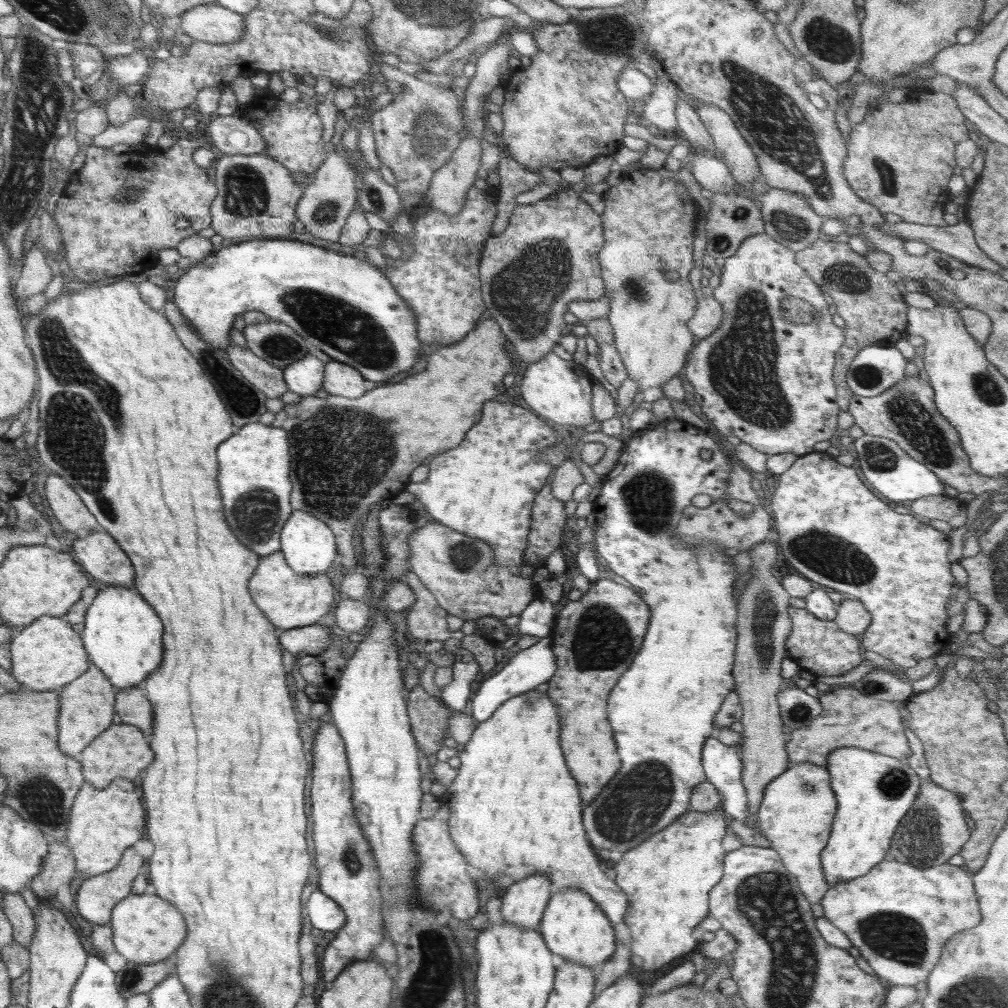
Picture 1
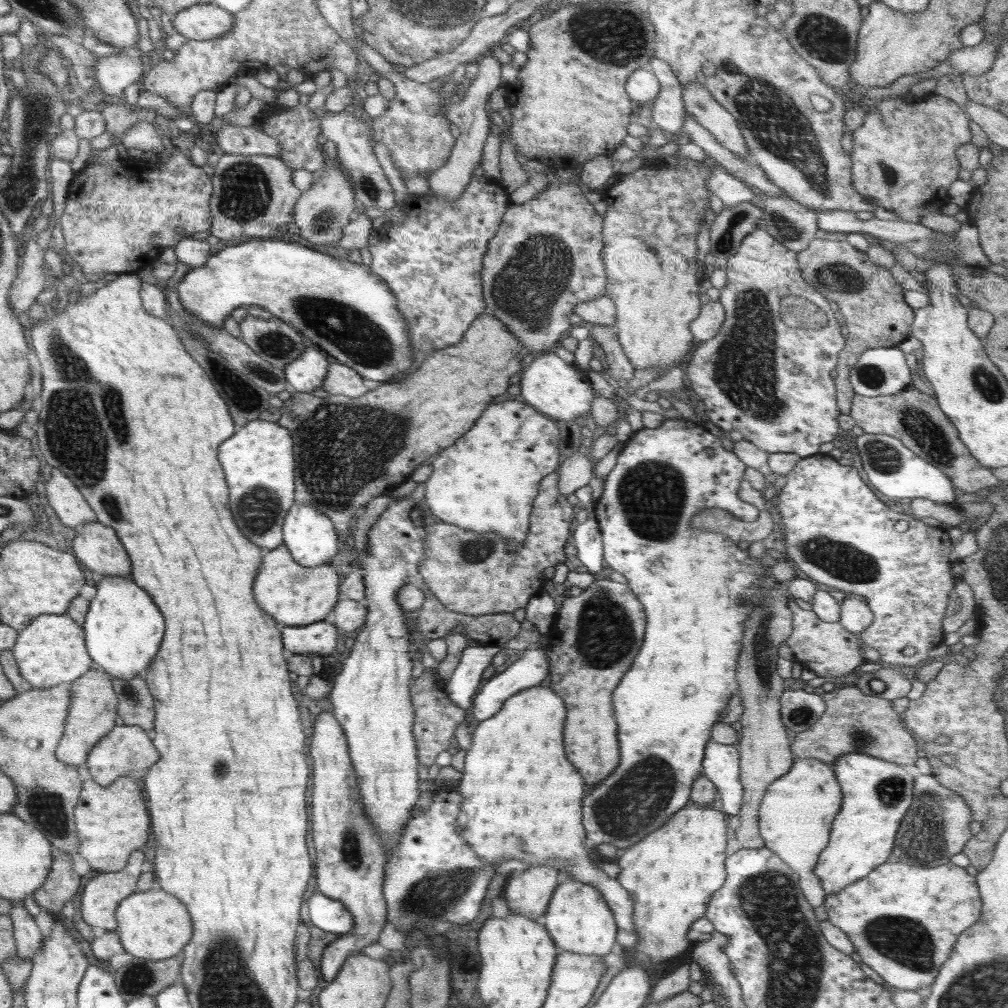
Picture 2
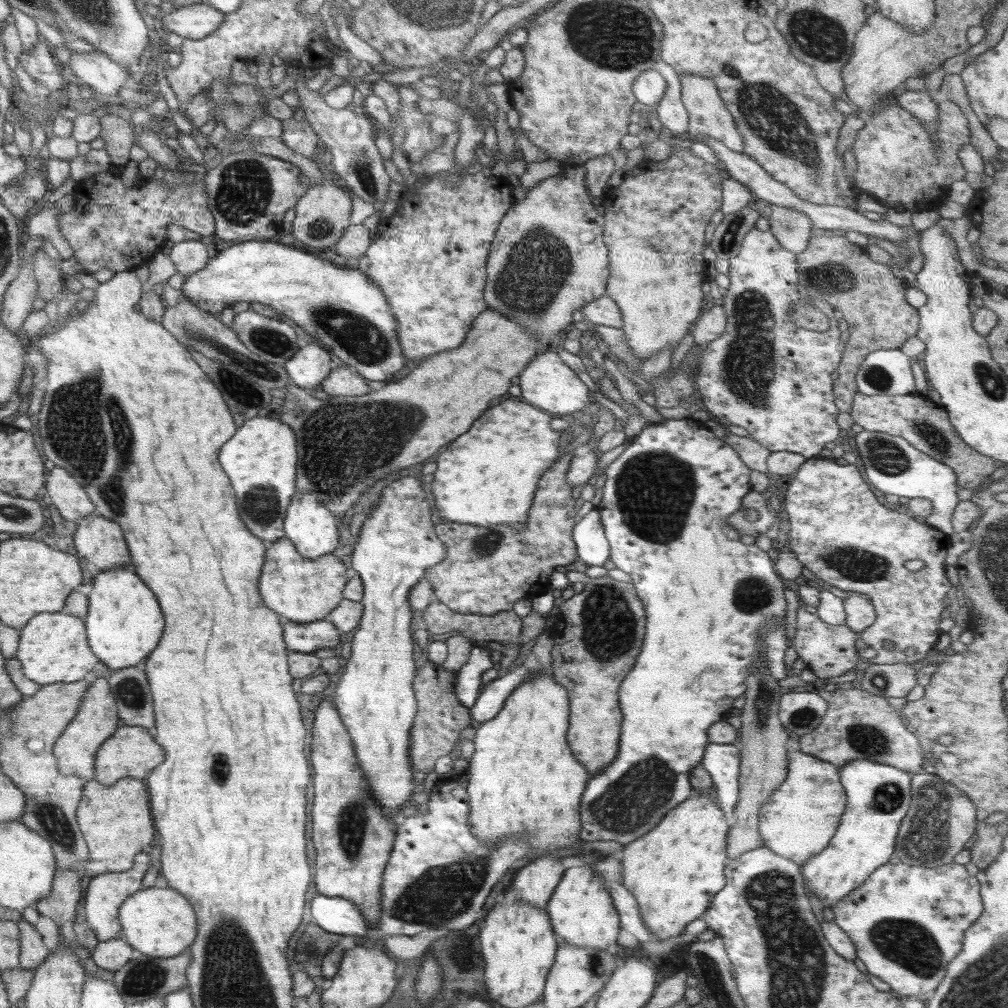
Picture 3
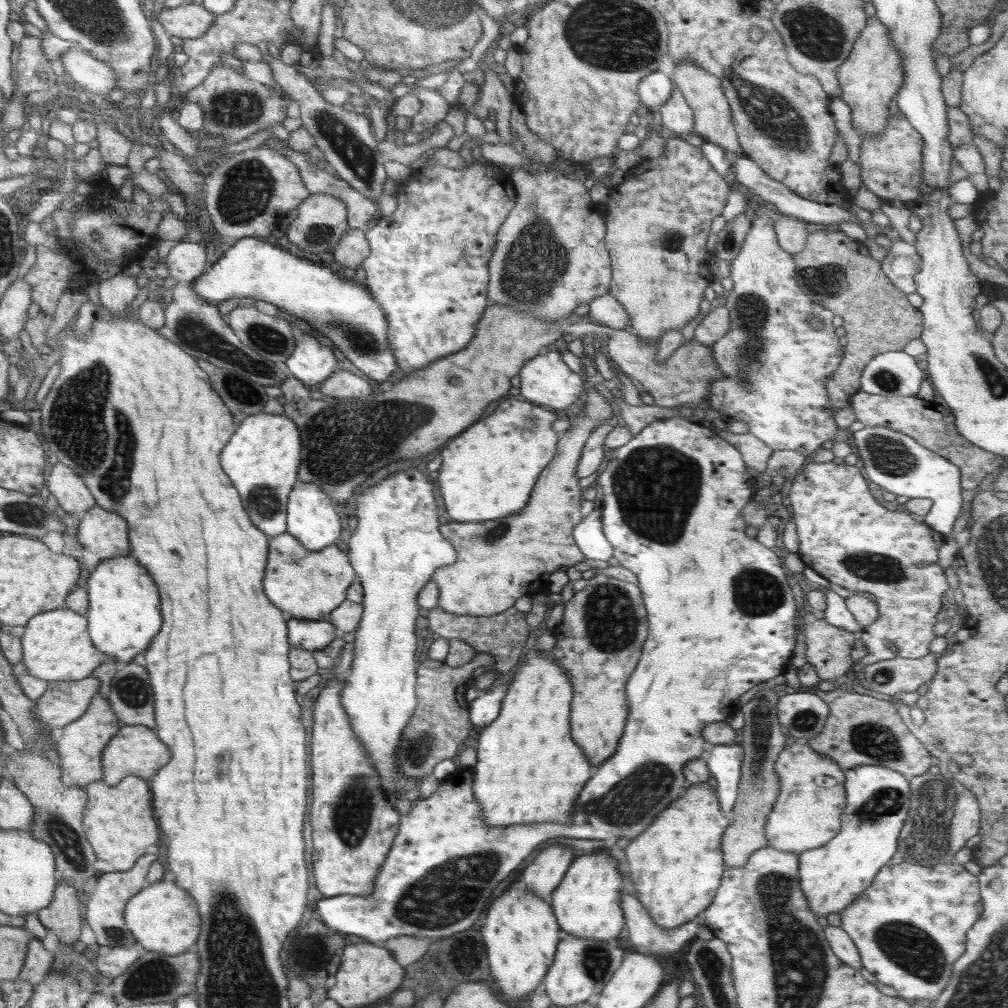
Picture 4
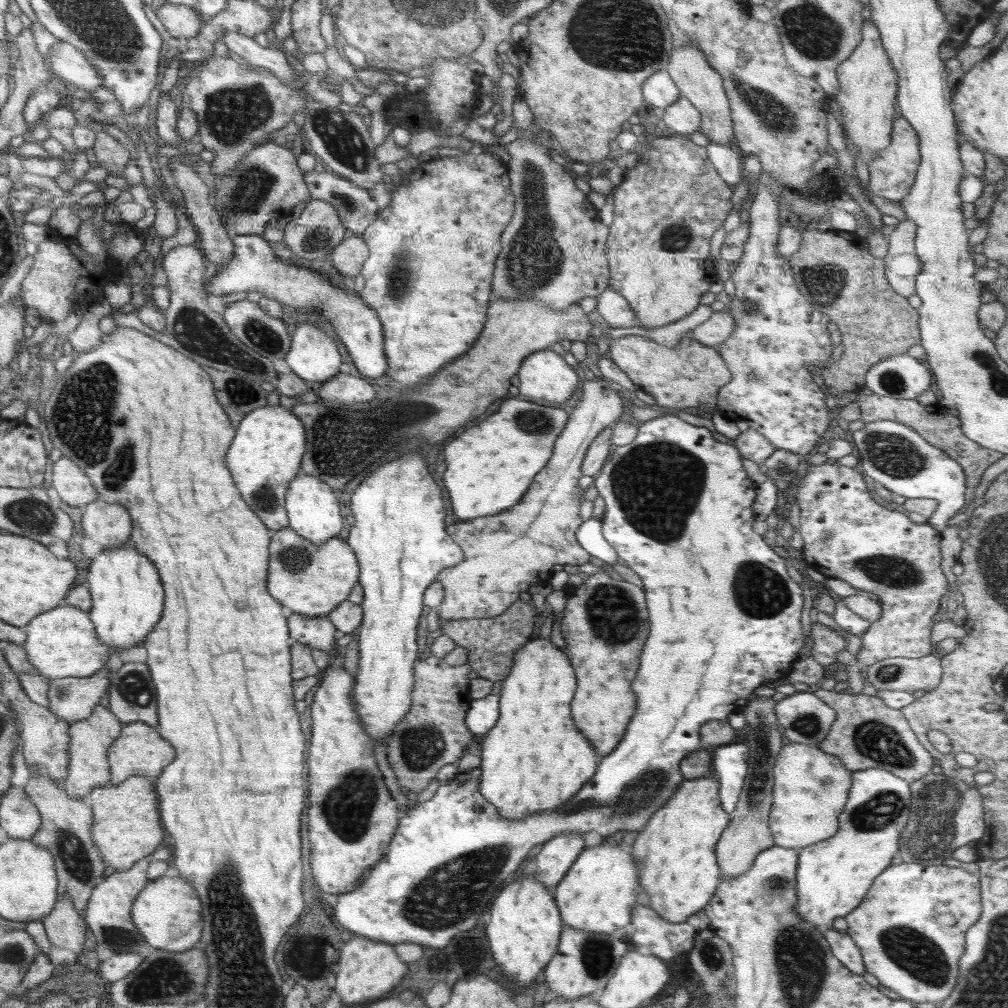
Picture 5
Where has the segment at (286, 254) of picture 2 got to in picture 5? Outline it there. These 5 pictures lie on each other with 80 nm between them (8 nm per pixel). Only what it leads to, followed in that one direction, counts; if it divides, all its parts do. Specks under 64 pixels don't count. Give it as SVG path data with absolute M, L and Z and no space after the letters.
M257 234L237 235L233 239L233 245L235 246L233 259L230 262L227 262L227 264L221 266L221 268L218 268L218 274L215 277L212 277L212 280L207 284L207 291L210 294L214 294L214 296L224 296L232 292L238 292L238 291L249 292L249 291L257 290L261 292L264 296L271 298L272 300L277 300L278 302L281 302L287 311L288 311L288 306L296 306L296 308L314 308L314 310L316 310L316 314L322 314L324 318L328 318L328 320L330 320L332 326L334 326L334 330L336 330L336 334L338 334L338 340L340 340L340 342L342 342L342 344L346 346L360 374L369 378L382 378L382 376L384 376L387 369L387 358L385 357L385 352L383 347L383 340L384 340L383 326L382 323L378 320L376 311L373 308L369 308L369 306L363 300L361 300L357 292L355 292L354 290L353 291L340 290L340 288L336 288L336 286L332 286L332 284L328 282L328 278L326 278L326 276L322 276L322 272L325 272L325 270L320 270L320 268L322 268L322 265L316 265L316 267L304 266L304 263L302 263L301 261L299 261L299 264L297 264L297 261L296 263L294 263L294 259L289 258L285 254L285 252L283 252L283 250L272 251L272 248L270 247L270 245L268 245L268 241L266 241L266 239L264 239L261 235L257 235Z

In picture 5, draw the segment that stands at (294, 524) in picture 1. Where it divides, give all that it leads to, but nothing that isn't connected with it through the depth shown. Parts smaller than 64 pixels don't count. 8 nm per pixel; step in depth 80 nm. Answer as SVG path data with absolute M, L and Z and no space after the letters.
M299 473L292 479L285 494L285 509L289 518L288 528L315 545L338 537L344 528L337 493L327 482L312 475Z

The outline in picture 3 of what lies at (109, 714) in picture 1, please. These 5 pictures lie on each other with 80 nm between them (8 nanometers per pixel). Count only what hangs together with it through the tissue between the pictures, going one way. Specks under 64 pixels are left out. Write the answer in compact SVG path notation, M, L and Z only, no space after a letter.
M91 677L89 683L91 686L85 694L85 700L81 704L77 716L64 729L62 736L54 744L54 755L58 759L59 770L63 774L75 774L92 781L95 778L97 752L103 742L119 730L119 715L118 703L115 701L115 695L110 691L108 679Z

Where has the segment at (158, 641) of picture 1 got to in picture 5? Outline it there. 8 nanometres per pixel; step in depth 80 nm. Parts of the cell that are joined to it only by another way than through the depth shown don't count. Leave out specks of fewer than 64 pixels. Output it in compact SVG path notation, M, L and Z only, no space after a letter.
M134 542L106 549L96 555L88 567L91 594L91 618L100 640L116 650L126 650L145 640L160 620L164 589L152 561L137 549Z

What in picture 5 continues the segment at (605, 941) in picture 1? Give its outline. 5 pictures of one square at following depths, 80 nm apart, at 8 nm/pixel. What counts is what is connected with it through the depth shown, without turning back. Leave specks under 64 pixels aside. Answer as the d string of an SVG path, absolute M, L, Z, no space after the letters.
M612 838L605 839L604 843L597 846L582 849L552 892L564 926L608 935L612 935L618 928L626 928L642 892L638 882L638 868L630 848L624 844L617 845Z

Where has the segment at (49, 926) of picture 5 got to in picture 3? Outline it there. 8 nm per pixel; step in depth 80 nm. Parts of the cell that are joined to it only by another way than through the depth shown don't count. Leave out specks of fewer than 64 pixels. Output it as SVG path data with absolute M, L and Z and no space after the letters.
M60 869L56 871L55 882L48 897L40 899L35 909L60 928L64 924L74 924L76 907L82 896L80 876L76 871Z

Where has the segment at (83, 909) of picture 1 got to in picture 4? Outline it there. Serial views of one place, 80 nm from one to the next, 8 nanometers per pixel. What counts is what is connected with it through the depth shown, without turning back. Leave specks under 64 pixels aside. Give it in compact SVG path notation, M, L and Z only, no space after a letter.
M146 854L140 857L135 865L128 871L124 872L110 872L109 874L101 874L99 883L95 890L90 894L90 899L86 903L86 920L90 924L90 928L94 930L96 935L97 946L107 946L110 949L114 947L134 947L145 954L147 951L141 945L138 945L130 934L127 921L124 919L124 910L126 910L127 903L136 893L140 893L144 889L144 880L148 874L150 865L157 860L159 854Z

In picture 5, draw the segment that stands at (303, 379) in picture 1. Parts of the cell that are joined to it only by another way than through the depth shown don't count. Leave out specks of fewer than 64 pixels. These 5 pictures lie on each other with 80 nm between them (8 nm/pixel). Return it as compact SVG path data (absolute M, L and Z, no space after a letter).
M292 323L291 345L284 360L304 380L330 380L339 373L342 356L336 341L312 323Z

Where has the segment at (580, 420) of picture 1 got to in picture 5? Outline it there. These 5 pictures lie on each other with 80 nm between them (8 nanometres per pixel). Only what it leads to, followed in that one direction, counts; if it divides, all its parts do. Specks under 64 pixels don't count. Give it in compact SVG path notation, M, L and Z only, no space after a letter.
M548 349L524 357L517 375L522 396L546 398L563 407L582 378L562 356Z

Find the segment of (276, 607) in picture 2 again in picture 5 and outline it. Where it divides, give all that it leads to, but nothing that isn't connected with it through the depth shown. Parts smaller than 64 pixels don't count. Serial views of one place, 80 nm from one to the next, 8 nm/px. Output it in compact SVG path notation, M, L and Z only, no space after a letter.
M284 528L275 532L269 544L268 592L280 601L287 612L322 617L344 602L358 584L359 562L348 541L330 538L315 545Z

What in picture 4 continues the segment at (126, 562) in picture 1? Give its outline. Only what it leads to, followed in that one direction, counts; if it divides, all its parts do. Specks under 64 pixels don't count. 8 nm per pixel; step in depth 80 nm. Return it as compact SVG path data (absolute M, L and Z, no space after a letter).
M98 505L80 515L77 538L83 548L88 546L100 561L131 554L127 519Z

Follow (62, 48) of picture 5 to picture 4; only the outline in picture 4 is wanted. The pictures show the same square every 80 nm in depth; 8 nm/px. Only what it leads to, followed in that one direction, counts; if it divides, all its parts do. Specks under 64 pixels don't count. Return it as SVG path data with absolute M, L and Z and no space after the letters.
M80 45L64 52L57 62L62 64L70 81L82 85L89 91L107 95L115 87L115 74L112 67L92 57Z

